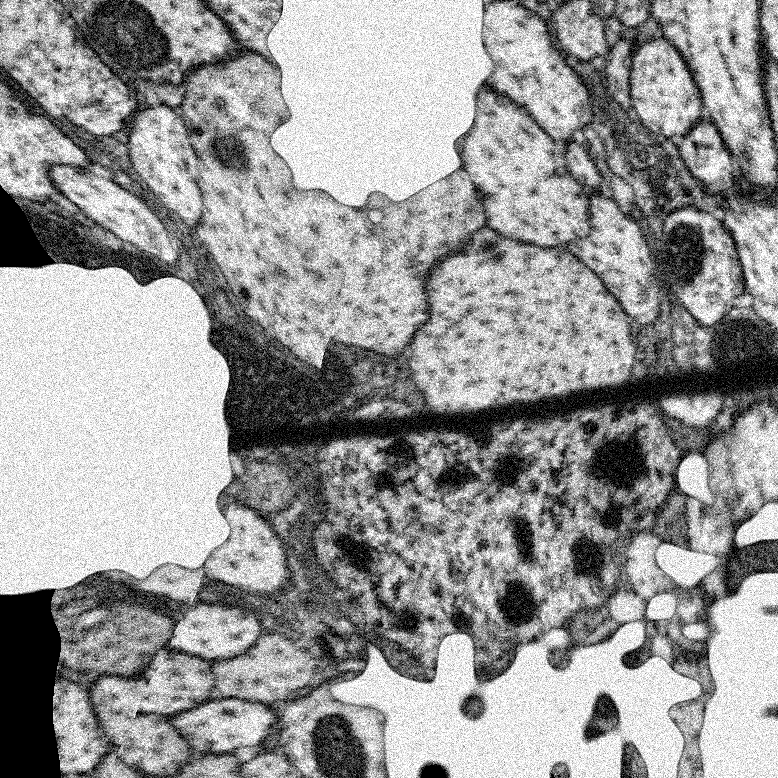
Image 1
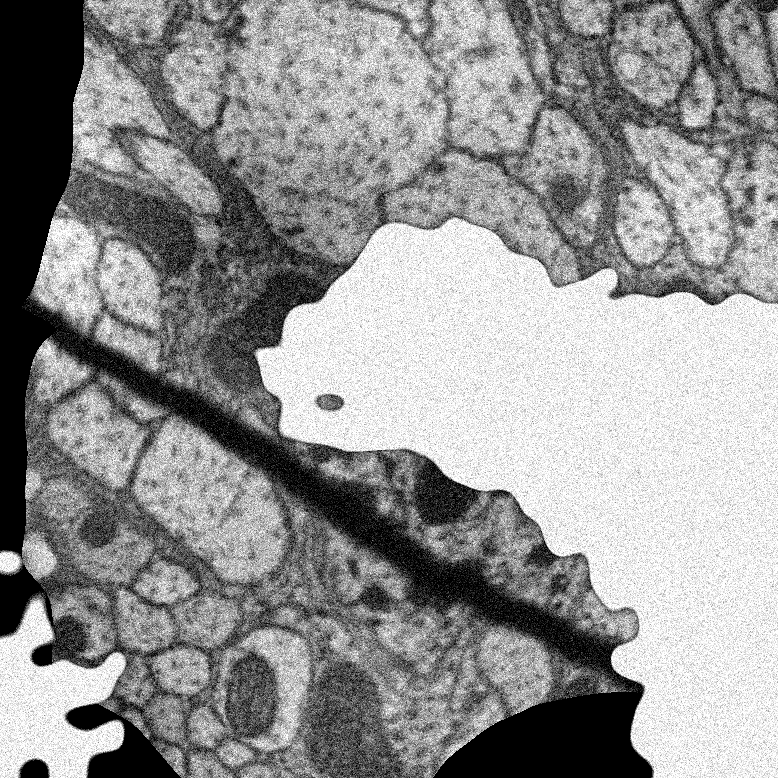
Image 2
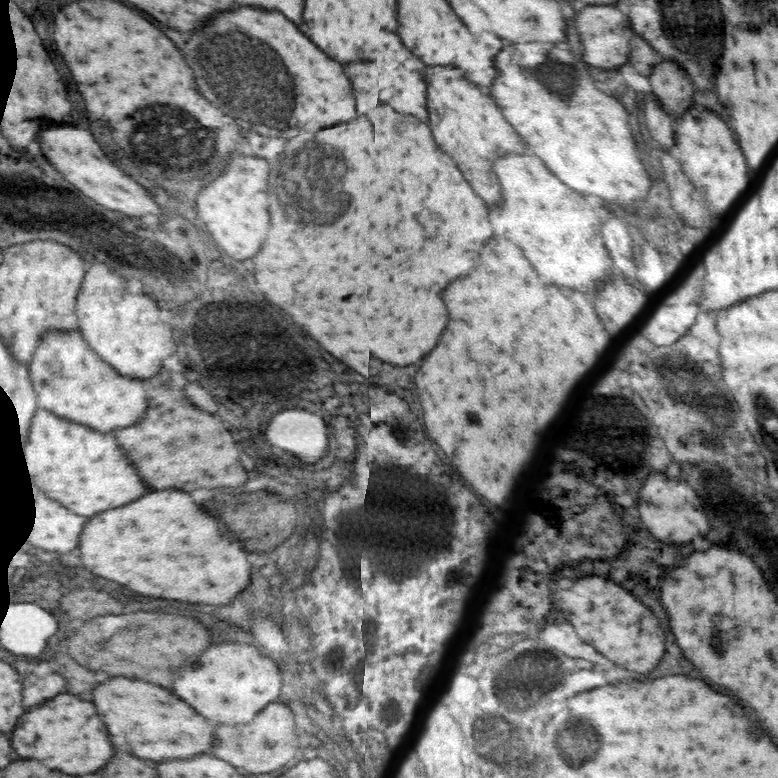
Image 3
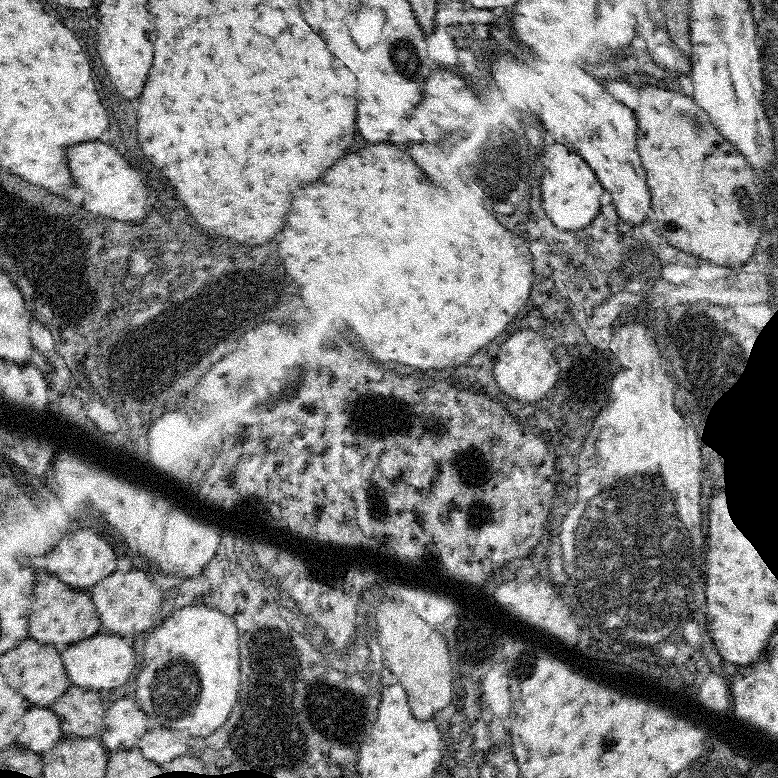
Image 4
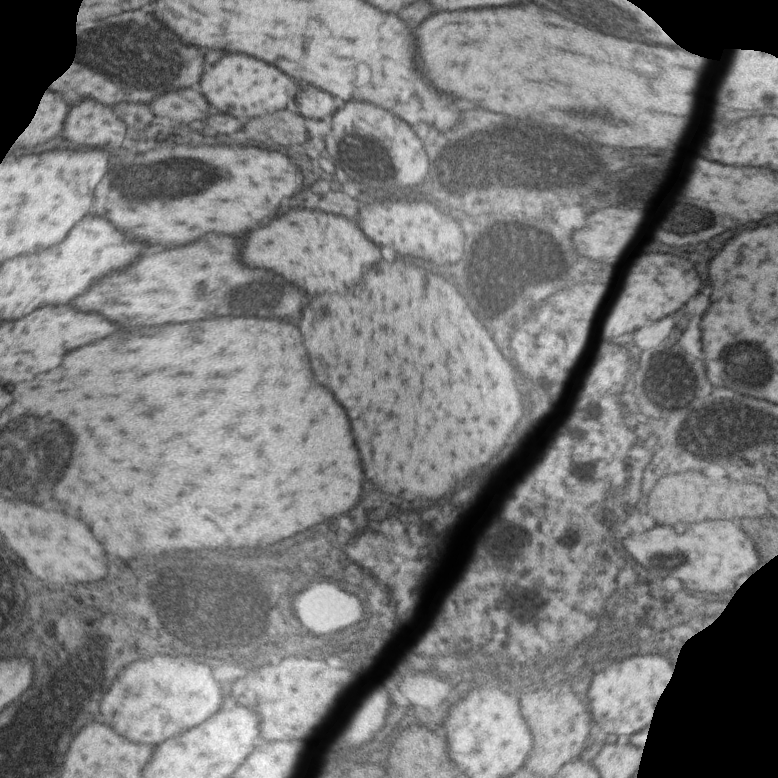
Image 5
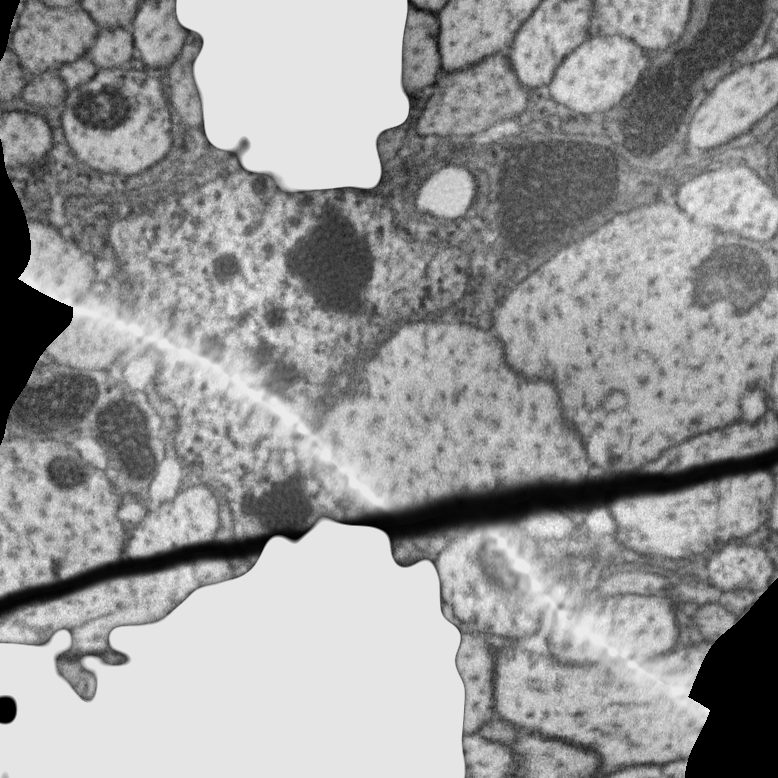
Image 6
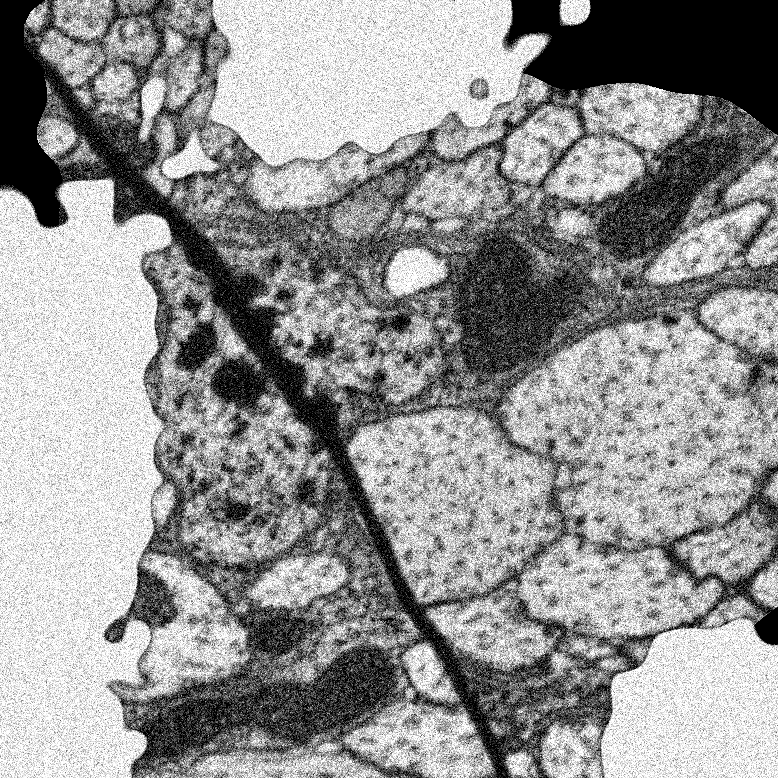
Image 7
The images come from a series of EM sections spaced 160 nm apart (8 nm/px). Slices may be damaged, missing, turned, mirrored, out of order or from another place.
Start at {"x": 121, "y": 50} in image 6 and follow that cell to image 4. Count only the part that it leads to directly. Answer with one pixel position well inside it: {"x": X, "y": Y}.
{"x": 127, "y": 723}

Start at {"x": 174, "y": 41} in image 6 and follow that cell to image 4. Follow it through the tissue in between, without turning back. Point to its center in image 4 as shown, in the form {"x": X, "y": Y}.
{"x": 103, "y": 662}

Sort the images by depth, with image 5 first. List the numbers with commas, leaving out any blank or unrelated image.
5, 3, 6, 1, 7, 2, 4

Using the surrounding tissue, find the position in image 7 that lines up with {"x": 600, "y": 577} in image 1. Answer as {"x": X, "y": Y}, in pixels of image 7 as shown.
{"x": 167, "y": 448}

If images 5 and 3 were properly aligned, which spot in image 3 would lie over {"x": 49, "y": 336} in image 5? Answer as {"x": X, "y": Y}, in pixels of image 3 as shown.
{"x": 411, "y": 99}

